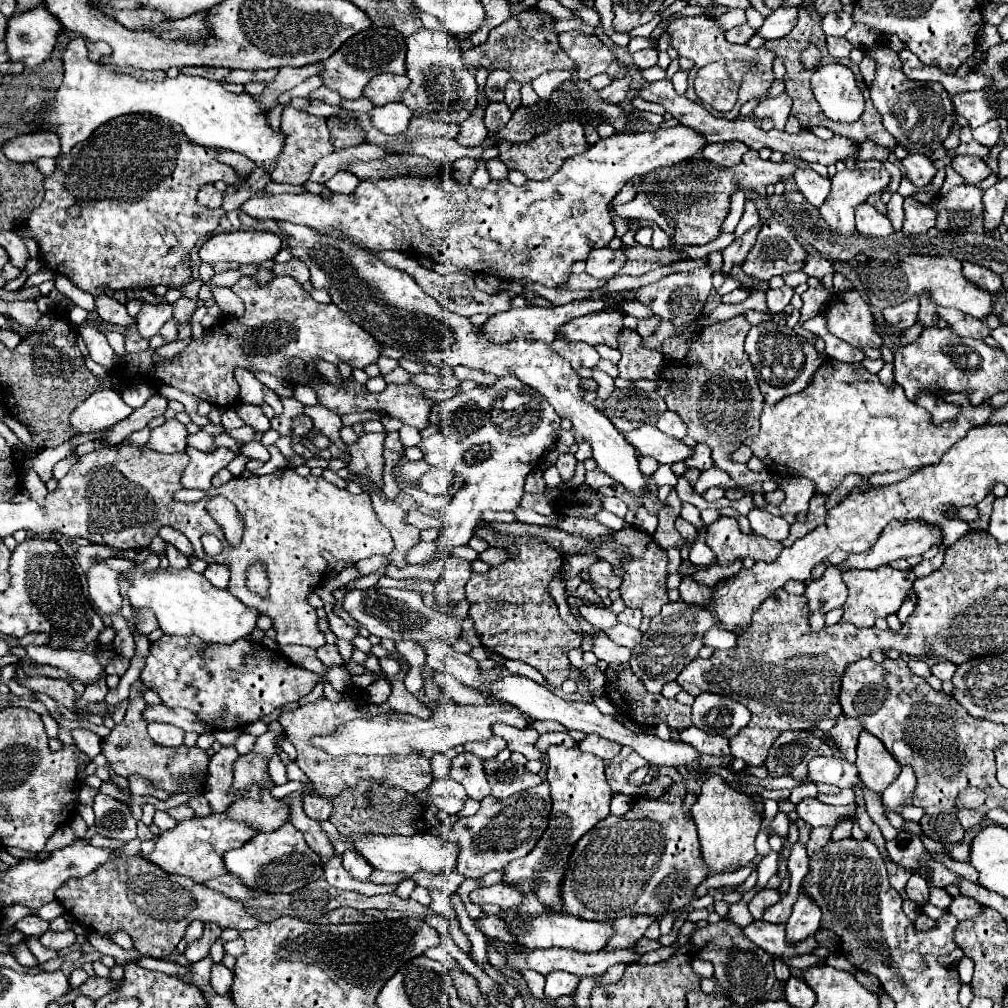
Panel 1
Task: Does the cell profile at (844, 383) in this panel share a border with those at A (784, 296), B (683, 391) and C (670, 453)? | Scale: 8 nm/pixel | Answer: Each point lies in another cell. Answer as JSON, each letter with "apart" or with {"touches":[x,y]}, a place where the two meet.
{"A":"apart","B":{"touches":[759,424]},"C":"apart"}

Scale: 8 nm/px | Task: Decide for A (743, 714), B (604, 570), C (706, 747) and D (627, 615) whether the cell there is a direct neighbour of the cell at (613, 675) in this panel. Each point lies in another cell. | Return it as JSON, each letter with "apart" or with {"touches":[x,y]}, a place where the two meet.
{"A":{"touches":[691,715]},"B":"apart","C":{"touches":[684,729]},"D":"apart"}

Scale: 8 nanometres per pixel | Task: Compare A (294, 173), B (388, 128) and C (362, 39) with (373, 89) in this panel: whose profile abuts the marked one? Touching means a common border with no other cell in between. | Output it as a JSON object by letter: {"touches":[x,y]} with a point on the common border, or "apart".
{"A":"apart","B":{"touches":[388,103]},"C":{"touches":[379,75]}}

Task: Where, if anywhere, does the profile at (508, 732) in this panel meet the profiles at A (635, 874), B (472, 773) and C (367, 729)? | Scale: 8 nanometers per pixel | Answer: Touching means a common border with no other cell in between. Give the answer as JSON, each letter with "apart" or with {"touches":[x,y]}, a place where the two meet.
{"A":"apart","B":"apart","C":{"touches":[506,723]}}

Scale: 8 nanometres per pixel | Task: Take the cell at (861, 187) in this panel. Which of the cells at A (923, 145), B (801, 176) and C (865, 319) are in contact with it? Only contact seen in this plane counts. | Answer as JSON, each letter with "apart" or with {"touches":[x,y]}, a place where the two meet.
{"A":"apart","B":{"touches":[828,194]},"C":"apart"}

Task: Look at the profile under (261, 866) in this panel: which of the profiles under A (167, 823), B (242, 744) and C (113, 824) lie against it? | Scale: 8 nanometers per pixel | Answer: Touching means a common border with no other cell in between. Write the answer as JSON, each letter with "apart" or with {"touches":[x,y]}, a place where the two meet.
{"A":"apart","B":"apart","C":"apart"}

